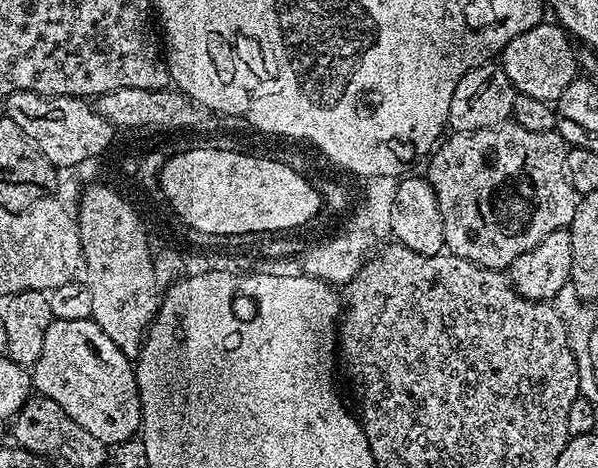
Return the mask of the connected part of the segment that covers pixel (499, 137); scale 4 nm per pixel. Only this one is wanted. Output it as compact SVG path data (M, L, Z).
M507 122L497 124L491 128L481 128L475 132L455 132L451 131L435 147L432 155L429 157L425 179L429 181L432 190L436 196L436 202L440 206L440 214L444 222L444 238L446 239L446 248L453 255L471 260L473 264L479 264L481 268L493 268L495 270L509 269L513 262L520 254L524 254L528 250L532 250L544 239L548 234L552 234L561 228L569 229L572 218L576 214L576 206L578 205L580 196L574 191L570 184L570 180L566 177L566 154L568 145L562 139L562 135L557 130L552 132L537 132L536 130L526 130L524 126Z

